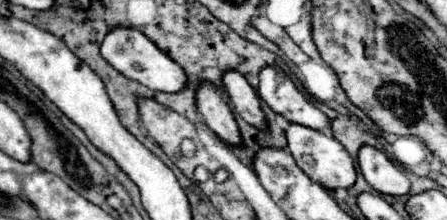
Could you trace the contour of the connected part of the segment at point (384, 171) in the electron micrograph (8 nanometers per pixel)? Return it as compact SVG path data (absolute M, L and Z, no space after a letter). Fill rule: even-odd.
M365 144L359 148L357 160L367 184L373 186L377 192L391 196L403 196L409 192L409 178L381 150Z

